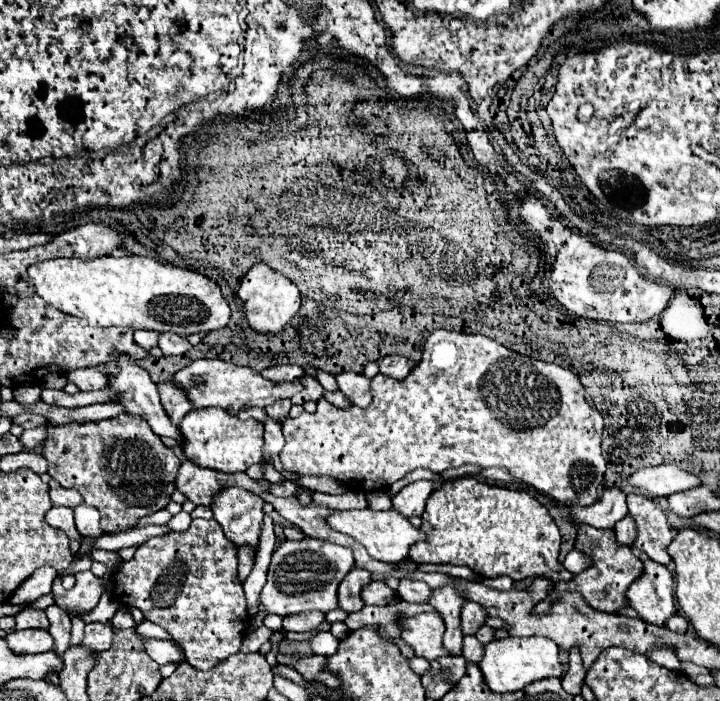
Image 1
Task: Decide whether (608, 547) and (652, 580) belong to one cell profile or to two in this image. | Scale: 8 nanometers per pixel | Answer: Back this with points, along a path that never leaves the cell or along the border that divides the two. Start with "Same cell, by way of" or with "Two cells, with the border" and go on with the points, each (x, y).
Two cells, with the border (627, 606), (628, 588), (643, 575), (644, 571), (644, 565), (638, 553)

